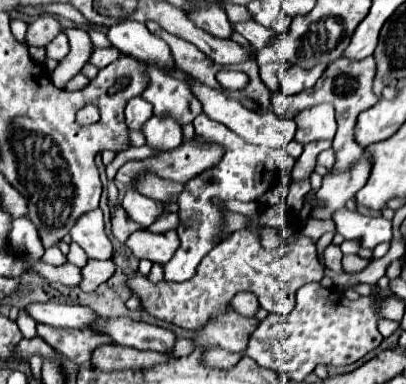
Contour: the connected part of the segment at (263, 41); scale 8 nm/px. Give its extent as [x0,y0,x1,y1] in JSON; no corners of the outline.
[235,22,275,50]

